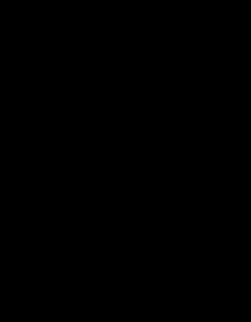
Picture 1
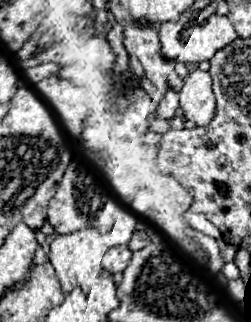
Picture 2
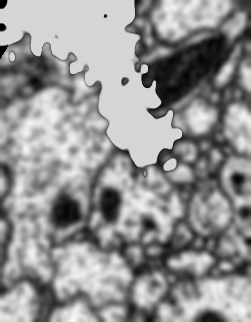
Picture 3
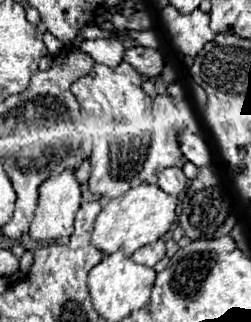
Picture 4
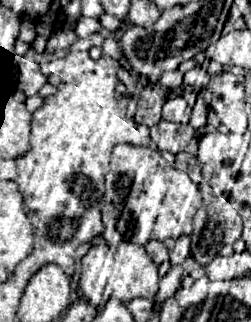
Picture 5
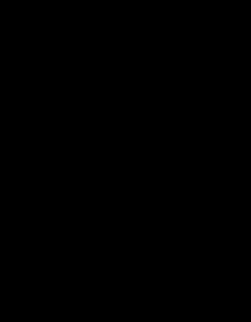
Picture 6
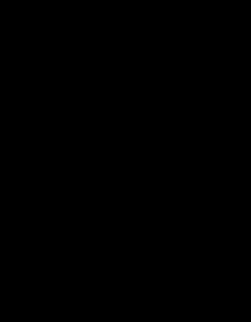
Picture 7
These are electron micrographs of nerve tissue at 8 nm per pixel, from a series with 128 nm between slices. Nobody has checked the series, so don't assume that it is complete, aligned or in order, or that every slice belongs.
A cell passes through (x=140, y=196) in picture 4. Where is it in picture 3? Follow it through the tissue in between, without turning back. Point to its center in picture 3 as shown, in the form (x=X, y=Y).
(x=80, y=270)

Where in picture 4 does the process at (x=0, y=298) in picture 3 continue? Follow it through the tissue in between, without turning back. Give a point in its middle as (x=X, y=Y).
(x=60, y=198)

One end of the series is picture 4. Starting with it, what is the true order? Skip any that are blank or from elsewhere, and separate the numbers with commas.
4, 2, 5, 3

